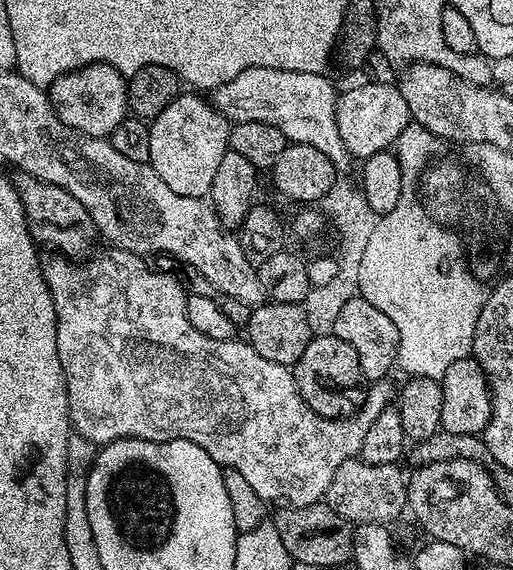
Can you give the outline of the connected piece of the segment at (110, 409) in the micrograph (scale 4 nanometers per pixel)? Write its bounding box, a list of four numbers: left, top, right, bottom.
[43,247,394,507]

